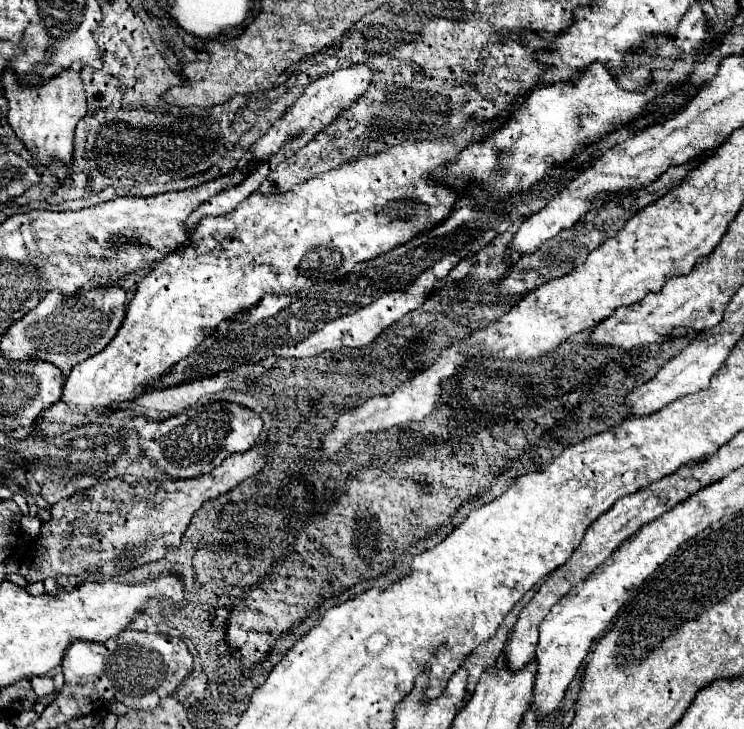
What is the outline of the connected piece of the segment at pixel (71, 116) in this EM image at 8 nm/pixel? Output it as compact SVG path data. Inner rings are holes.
M6 70L6 74L2 76L2 86L4 96L10 104L8 124L20 138L20 142L24 142L24 146L30 150L32 158L38 160L42 166L50 166L52 160L72 164L70 148L74 148L74 128L88 110L80 74L74 70L66 70L40 88L22 88L16 82L16 74L12 70Z

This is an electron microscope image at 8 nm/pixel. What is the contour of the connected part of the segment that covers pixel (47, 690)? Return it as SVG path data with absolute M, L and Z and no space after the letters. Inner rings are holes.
M34 676L30 682L32 682L32 688L38 694L38 698L54 694L54 684L52 684L50 676Z

